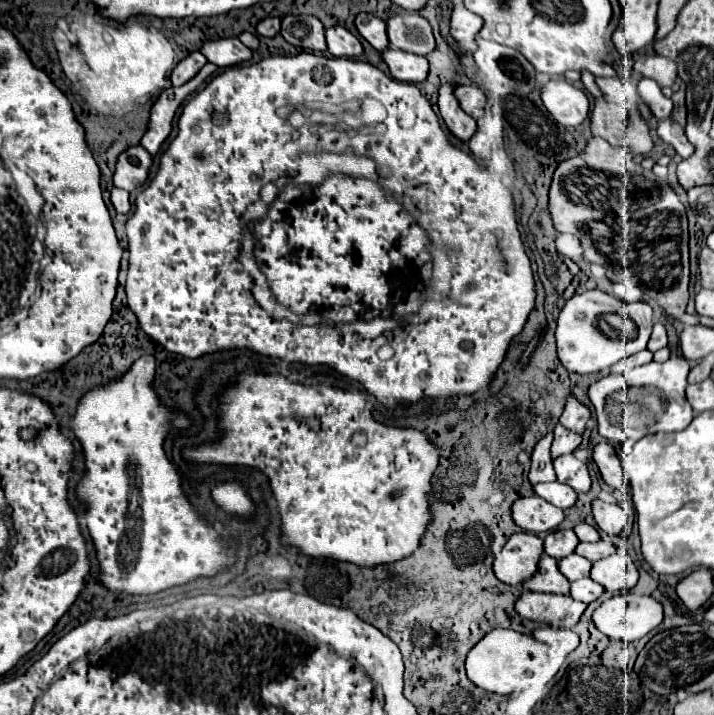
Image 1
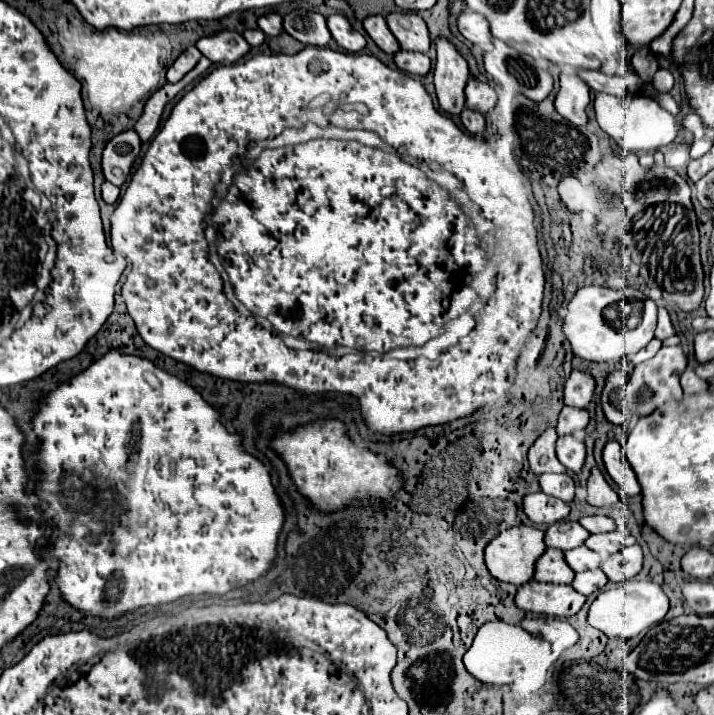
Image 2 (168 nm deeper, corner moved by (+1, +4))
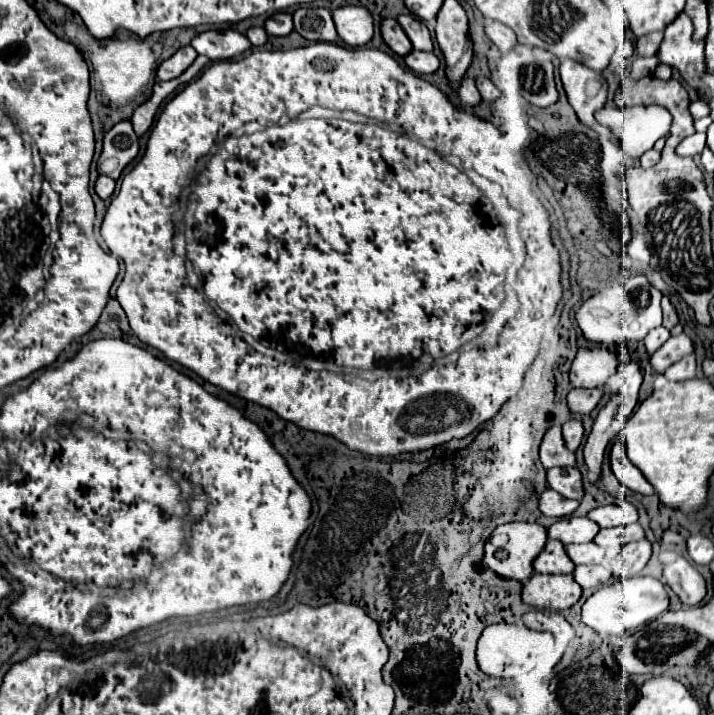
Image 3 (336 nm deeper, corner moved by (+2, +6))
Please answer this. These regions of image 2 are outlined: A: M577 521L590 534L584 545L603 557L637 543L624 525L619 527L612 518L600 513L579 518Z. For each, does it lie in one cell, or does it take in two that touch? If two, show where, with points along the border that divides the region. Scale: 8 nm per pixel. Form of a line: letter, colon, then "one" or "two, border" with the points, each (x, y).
A: two, border (618, 527), (604, 532), (590, 535)

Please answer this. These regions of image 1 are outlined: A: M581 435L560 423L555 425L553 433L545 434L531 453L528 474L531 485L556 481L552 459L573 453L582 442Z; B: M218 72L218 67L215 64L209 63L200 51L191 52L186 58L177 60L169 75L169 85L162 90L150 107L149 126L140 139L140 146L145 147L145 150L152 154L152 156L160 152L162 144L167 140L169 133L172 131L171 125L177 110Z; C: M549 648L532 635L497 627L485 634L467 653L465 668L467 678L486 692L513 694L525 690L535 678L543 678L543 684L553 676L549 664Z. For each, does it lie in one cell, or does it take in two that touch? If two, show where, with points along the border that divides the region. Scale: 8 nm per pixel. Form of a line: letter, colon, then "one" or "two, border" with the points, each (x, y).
A: two, border (553, 432), (549, 449), (552, 458)
B: two, border (208, 61), (191, 79), (181, 85), (173, 86), (169, 84)
C: one

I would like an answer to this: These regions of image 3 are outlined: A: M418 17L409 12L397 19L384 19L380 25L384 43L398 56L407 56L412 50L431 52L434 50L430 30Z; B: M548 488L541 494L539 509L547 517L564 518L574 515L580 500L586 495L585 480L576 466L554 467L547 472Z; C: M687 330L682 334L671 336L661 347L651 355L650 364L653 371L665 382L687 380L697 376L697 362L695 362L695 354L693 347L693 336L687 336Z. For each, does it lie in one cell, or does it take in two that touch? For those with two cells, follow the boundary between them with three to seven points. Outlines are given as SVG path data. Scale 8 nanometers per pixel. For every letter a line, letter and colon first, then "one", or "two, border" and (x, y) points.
A: two, border (397, 19), (405, 34), (413, 48)
B: two, border (548, 487), (566, 497), (579, 501)
C: two, border (693, 353), (689, 353), (675, 361), (661, 376)

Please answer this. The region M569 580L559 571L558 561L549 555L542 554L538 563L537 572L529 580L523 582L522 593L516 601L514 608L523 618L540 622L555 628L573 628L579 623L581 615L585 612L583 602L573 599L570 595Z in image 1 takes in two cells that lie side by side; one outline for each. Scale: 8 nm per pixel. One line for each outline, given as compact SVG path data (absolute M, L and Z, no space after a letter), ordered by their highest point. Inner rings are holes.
M542 554L537 572L523 582L522 591L569 595L569 580L559 571L558 561Z
M522 591L514 608L527 620L571 629L579 623L587 605L570 595Z

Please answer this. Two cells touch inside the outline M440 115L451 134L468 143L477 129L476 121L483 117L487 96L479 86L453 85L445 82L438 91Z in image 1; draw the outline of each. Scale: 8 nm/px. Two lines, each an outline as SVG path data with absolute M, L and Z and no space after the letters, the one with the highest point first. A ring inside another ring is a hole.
M445 82L441 84L438 91L438 107L440 115L451 134L459 140L468 143L468 140L474 136L477 129L475 119L466 114L456 96L454 96L453 83Z
M458 85L454 88L454 96L466 114L473 117L475 121L483 117L487 103L487 96L479 86Z

